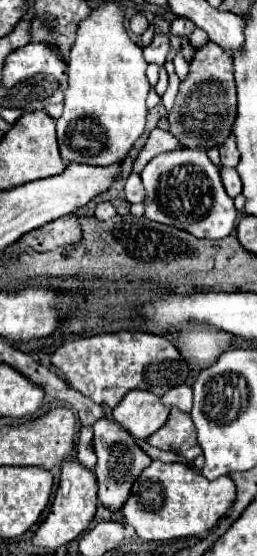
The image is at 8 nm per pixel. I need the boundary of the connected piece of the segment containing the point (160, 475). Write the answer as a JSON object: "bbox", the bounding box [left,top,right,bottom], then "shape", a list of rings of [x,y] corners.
{"bbox":[121,460,235,540],"shape":[[[155,460],[133,484],[131,498],[121,514],[143,540],[173,540],[183,536],[203,536],[213,530],[229,512],[235,500],[235,482],[229,476],[207,480],[185,464],[165,464]]]}

